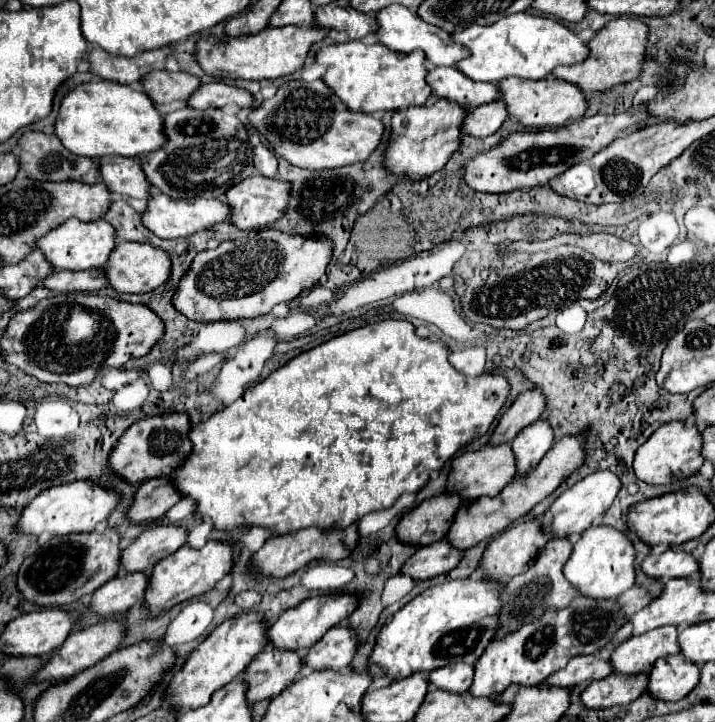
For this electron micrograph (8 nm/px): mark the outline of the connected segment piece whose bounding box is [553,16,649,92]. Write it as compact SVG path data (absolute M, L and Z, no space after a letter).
M621 16L611 20L605 28L597 32L597 36L589 42L591 54L585 62L577 66L559 66L553 76L577 84L585 92L601 92L609 90L615 84L631 82L637 80L643 72L643 62L645 62L645 50L647 50L647 36L649 36L649 26L643 24L637 18Z

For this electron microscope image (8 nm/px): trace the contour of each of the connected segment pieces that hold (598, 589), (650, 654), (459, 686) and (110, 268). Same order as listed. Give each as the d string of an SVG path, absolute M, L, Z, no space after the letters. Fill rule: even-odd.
M591 526L581 534L563 572L565 578L575 586L577 594L585 594L587 598L597 598L597 600L619 598L635 582L633 558L635 550L625 534L609 526Z
M663 626L619 644L609 662L617 674L649 674L655 660L671 654L679 654L677 628Z
M453 664L441 670L429 672L429 684L433 688L439 688L451 694L467 692L471 680L473 680L473 666L469 664Z
M121 242L111 252L105 270L109 286L113 286L119 292L151 292L169 280L171 264L169 264L169 254L165 254L161 248L153 248L151 244L141 244L141 242Z

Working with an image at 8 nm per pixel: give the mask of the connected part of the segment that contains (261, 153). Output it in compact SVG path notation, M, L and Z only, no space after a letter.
M257 144L255 146L255 158L253 158L253 162L255 162L255 168L259 170L259 174L269 176L269 178L277 176L277 166L279 166L277 156L265 144Z

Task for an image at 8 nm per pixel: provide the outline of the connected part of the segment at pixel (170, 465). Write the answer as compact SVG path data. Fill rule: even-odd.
M161 414L135 422L119 438L117 446L109 454L109 470L131 484L141 484L147 478L171 476L171 472L185 460L191 452L189 442L189 416L187 414Z

